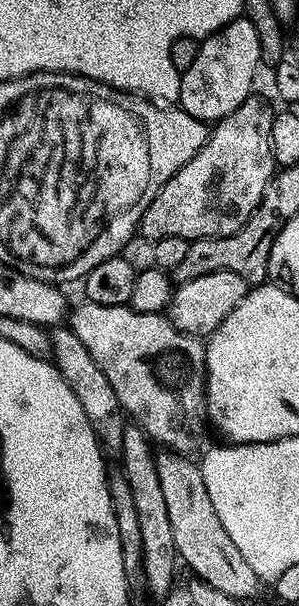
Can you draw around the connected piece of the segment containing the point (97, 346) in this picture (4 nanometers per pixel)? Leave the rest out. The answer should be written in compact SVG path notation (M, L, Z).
M81 301L77 308L70 310L67 315L68 326L72 327L75 337L79 337L79 341L83 341L83 345L87 345L87 353L91 353L91 357L95 357L95 365L99 365L99 369L103 369L107 381L111 381L111 389L115 389L115 397L119 397L119 405L126 416L132 417L137 426L145 431L154 444L162 443L162 448L168 449L173 453L193 453L197 446L201 443L201 438L205 435L205 427L207 428L207 419L203 414L205 409L205 343L198 336L188 335L179 329L175 329L175 325L169 322L164 314L158 313L139 313L134 311L132 307L119 306L108 307L107 305L99 305L88 301Z

